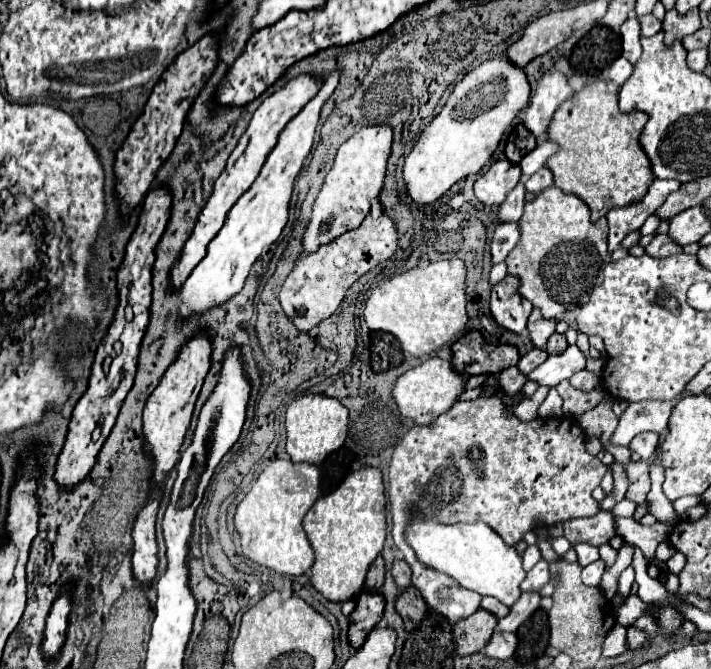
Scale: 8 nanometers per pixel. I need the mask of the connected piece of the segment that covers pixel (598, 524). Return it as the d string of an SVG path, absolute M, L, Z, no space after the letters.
M600 511L598 515L588 519L570 519L564 523L564 537L572 545L586 541L600 547L614 535L616 535L616 519L614 513L610 511Z

